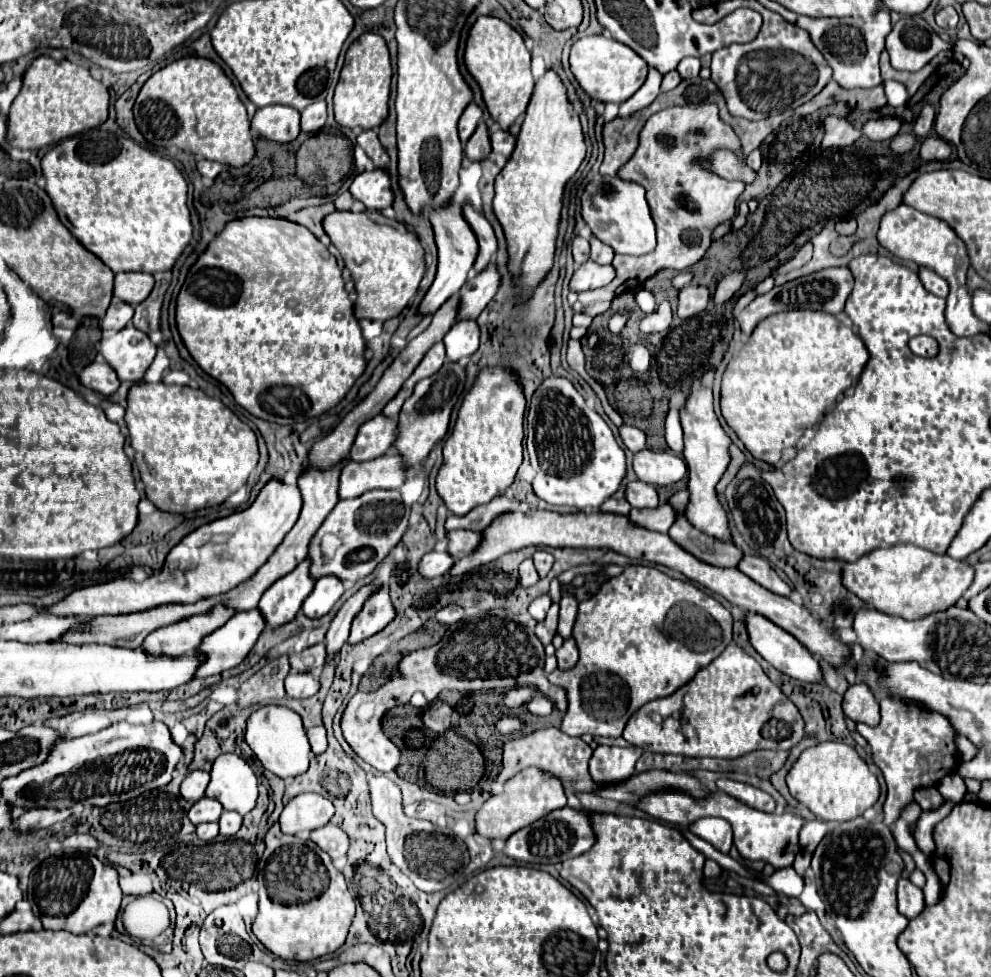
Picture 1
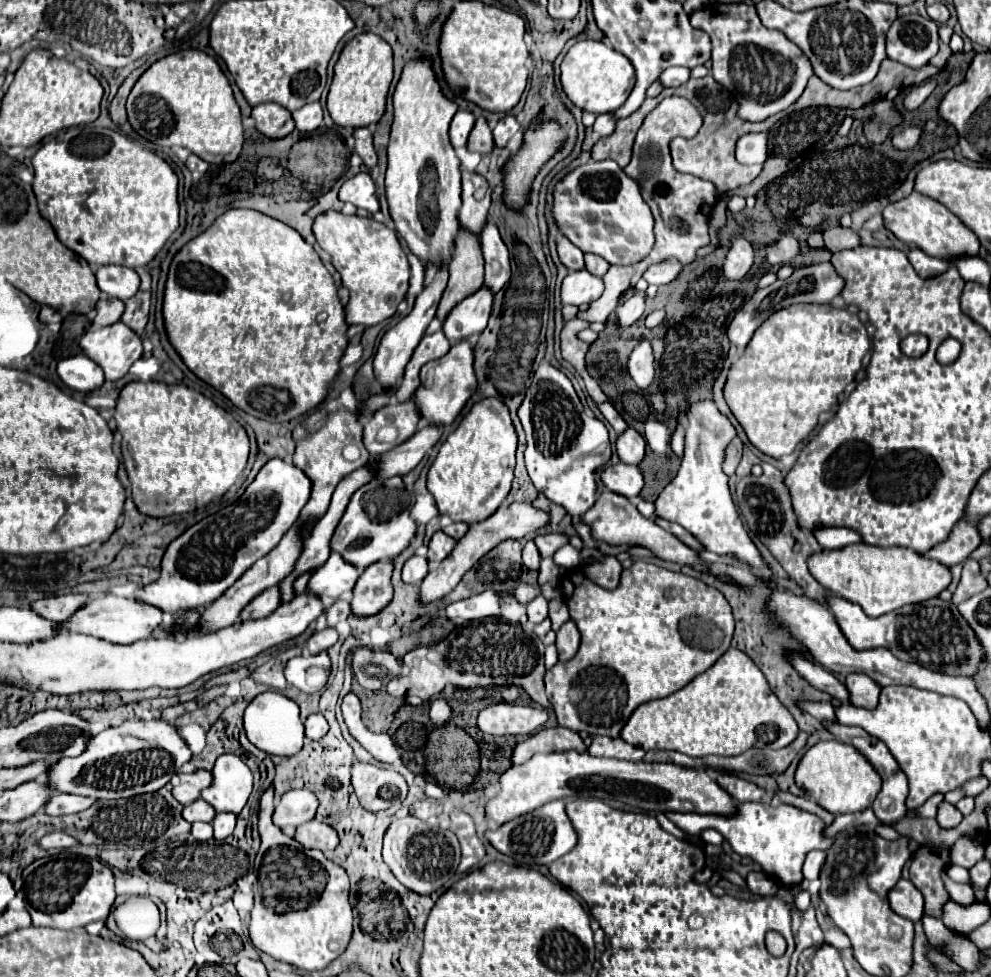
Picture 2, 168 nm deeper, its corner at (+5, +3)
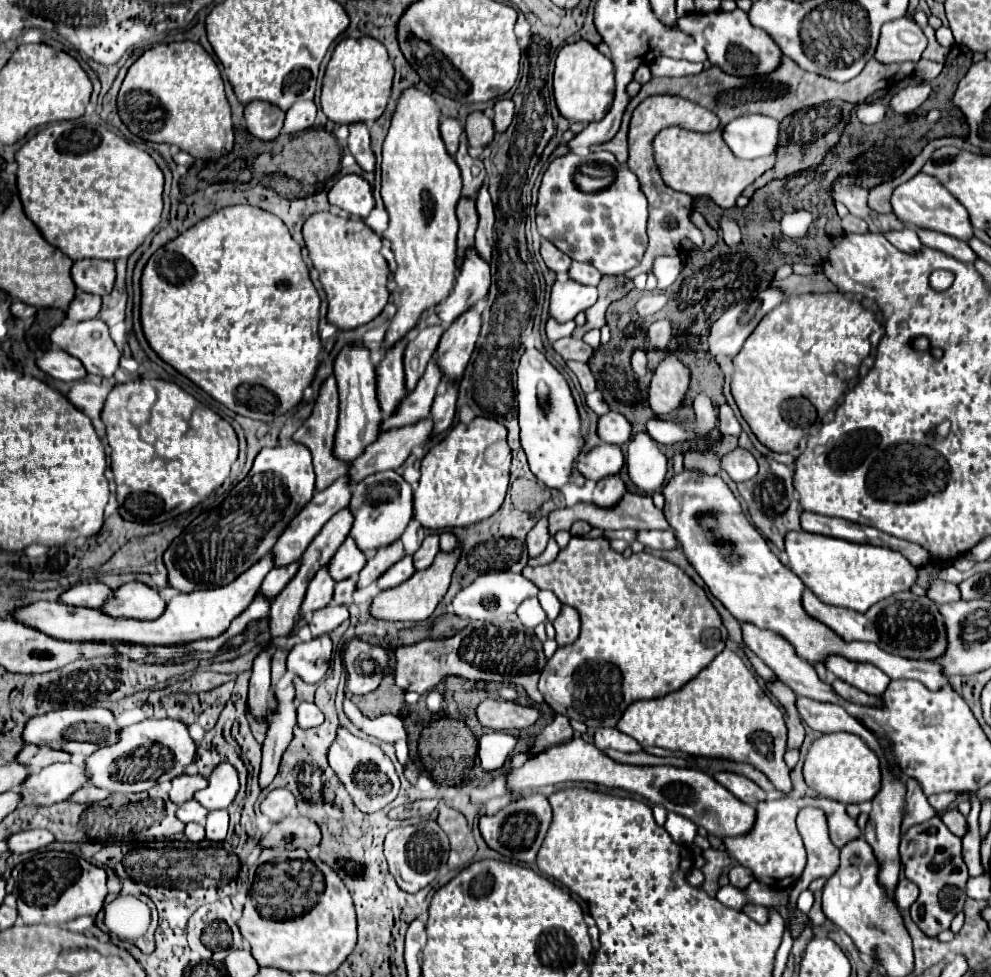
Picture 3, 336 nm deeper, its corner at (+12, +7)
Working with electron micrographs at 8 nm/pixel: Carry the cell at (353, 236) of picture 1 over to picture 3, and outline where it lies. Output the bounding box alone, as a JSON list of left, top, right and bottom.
[302,212,390,330]

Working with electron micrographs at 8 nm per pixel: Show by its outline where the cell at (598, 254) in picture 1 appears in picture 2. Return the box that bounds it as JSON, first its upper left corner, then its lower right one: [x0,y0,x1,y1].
[585,254,609,278]

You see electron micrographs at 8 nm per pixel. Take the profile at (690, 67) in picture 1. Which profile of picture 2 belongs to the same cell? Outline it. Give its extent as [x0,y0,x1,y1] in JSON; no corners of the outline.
[659,68,689,88]

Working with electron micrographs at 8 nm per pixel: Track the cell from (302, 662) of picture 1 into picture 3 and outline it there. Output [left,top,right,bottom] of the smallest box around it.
[310,606,348,638]

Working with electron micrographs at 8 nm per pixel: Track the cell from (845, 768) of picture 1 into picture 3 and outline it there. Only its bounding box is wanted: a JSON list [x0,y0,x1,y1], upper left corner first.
[804,734,880,804]

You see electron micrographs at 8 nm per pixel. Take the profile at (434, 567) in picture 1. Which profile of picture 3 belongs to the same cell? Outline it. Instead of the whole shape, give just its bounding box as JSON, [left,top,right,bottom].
[378,556,416,588]

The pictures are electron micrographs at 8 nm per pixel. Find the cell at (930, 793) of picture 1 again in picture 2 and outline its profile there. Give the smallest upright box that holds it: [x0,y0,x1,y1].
[937,802,963,828]

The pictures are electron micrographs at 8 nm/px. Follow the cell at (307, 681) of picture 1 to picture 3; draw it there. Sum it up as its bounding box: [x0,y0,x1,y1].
[286,636,332,684]

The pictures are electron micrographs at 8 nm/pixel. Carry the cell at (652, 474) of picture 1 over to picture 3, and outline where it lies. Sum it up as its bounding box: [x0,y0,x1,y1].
[598,412,632,446]

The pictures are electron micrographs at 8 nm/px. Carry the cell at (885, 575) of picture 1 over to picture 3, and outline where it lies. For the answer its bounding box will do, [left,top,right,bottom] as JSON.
[786,532,920,612]

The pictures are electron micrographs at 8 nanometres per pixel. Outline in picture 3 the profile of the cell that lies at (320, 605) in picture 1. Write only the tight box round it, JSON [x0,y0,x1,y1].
[328,538,366,582]

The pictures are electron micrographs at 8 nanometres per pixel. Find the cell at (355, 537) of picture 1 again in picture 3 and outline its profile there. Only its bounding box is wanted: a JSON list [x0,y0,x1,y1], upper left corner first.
[348,470,414,552]

